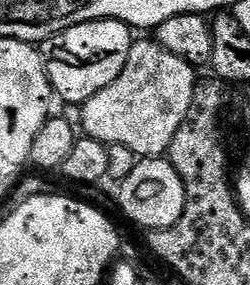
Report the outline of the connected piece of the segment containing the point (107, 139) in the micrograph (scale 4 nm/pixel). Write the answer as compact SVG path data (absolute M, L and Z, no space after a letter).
M135 40L130 47L128 63L124 63L124 71L120 71L104 91L96 91L96 95L81 106L81 132L103 141L107 147L128 147L128 151L140 159L161 158L170 148L172 135L180 131L188 107L192 107L196 84L194 73L195 66L160 47L157 40Z

